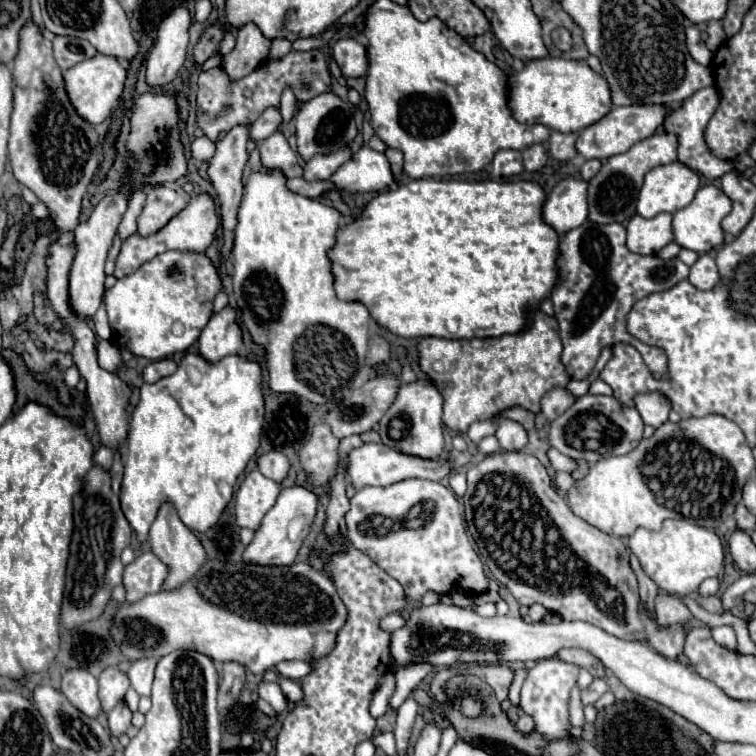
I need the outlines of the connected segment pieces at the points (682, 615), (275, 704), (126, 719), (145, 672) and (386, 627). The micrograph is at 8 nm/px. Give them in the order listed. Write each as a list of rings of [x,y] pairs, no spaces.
[[[663,591],[655,597],[655,609],[657,609],[657,623],[661,629],[671,625],[687,625],[693,621],[689,609],[677,597]]]
[[[261,681],[257,693],[261,699],[265,699],[265,701],[275,709],[275,713],[283,713],[283,711],[287,709],[287,699],[285,699],[285,695],[283,695],[279,683]]]
[[[119,703],[119,705],[107,715],[107,719],[109,719],[109,731],[111,731],[113,737],[123,735],[123,733],[131,727],[131,711],[129,711],[129,707],[127,707],[125,703]]]
[[[147,657],[147,659],[137,659],[131,663],[127,669],[127,677],[131,681],[131,687],[139,695],[151,695],[151,683],[153,683],[153,671],[155,671],[157,659]]]
[[[385,615],[381,621],[379,621],[379,627],[383,627],[383,631],[387,633],[393,633],[395,629],[399,629],[401,625],[405,625],[405,619],[401,615]]]

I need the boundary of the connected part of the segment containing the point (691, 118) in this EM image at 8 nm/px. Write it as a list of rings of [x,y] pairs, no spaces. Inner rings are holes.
[[[703,87],[693,97],[689,97],[687,101],[683,101],[671,115],[667,115],[665,123],[663,123],[663,129],[667,133],[673,133],[677,137],[679,161],[683,165],[691,167],[695,173],[703,175],[705,179],[719,179],[719,177],[723,177],[725,173],[729,173],[733,169],[731,161],[723,161],[723,159],[717,159],[715,155],[711,155],[711,151],[707,149],[705,139],[703,139],[705,125],[711,119],[711,115],[715,113],[717,105],[719,105],[719,93],[717,93],[717,89],[715,87]]]

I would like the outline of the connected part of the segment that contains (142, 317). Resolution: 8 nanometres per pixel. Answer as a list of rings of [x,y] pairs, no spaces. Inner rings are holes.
[[[165,251],[135,273],[117,279],[105,293],[111,341],[149,361],[185,353],[211,319],[213,299],[219,291],[221,277],[207,255]]]

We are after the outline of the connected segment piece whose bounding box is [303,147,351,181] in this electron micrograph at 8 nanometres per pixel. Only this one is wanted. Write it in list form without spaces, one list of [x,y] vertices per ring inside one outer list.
[[[343,147],[331,155],[315,155],[307,165],[303,165],[303,179],[305,181],[325,181],[347,159],[351,159],[351,151],[347,147]]]

